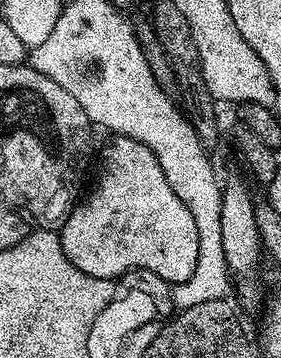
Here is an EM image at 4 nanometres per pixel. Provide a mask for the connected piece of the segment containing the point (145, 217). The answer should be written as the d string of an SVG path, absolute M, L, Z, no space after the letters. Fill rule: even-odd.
M113 136L108 140L110 142L105 146L105 155L101 158L101 175L97 178L97 187L78 201L77 205L73 207L73 211L67 216L67 220L59 227L61 247L67 260L71 260L71 264L75 264L76 267L80 267L84 271L89 270L92 274L101 275L113 274L117 279L131 270L150 270L155 272L155 276L159 276L164 282L170 284L187 280L195 272L195 262L199 260L199 228L195 228L195 220L191 216L187 204L183 204L183 200L179 200L179 196L175 196L175 192L171 190L171 184L167 184L167 176L163 176L163 168L159 168L159 160L155 160L155 152L151 152L151 148L147 148L147 144L139 144L139 140L120 136Z

